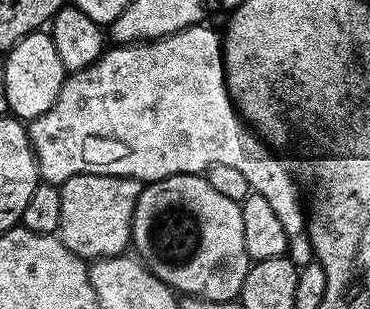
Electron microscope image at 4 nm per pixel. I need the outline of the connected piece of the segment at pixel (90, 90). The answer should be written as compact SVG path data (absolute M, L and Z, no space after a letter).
M202 23L200 25L192 25L191 27L187 27L183 31L179 31L178 33L172 33L171 35L167 35L166 37L160 37L159 39L155 39L154 41L143 41L136 45L117 45L116 47L106 48L105 52L101 54L101 57L95 63L91 63L85 69L78 69L76 71L70 72L68 76L66 76L65 82L63 83L63 87L61 88L60 95L55 99L55 103L51 108L49 108L46 113L43 115L39 115L35 120L28 122L27 128L29 131L29 142L33 145L33 154L37 156L37 171L42 182L60 186L67 179L71 179L75 175L83 175L86 173L87 175L107 175L108 177L134 177L135 180L140 181L142 183L152 183L155 181L162 181L163 179L167 179L168 177L174 177L175 175L179 175L180 173L195 173L198 175L204 174L212 165L218 165L219 163L227 163L227 167L236 167L239 171L243 171L243 175L247 178L247 183L249 184L250 190L252 192L258 193L259 195L263 195L268 199L271 203L271 207L275 211L275 215L279 215L279 223L283 223L283 231L287 231L287 239L289 240L289 251L288 257L296 263L299 267L304 267L310 262L314 260L313 255L313 244L309 241L309 235L307 232L307 209L303 204L303 193L297 190L297 181L298 178L295 176L293 178L293 173L291 170L285 166L285 161L281 157L276 157L274 150L270 148L268 144L252 128L247 127L246 122L243 120L240 112L235 108L233 104L233 100L229 97L229 88L227 87L227 83L225 82L225 50L223 48L223 37L220 32L217 33L213 29L208 29L208 24Z

